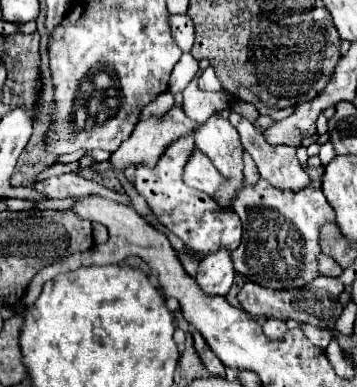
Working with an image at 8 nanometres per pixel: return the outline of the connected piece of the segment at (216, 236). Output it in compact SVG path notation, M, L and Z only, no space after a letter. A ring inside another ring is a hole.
M184 136L184 140L176 140L176 144L172 144L172 148L168 148L168 152L164 152L164 156L160 158L160 164L156 164L156 168L150 170L140 164L140 168L136 168L134 188L138 190L140 196L144 196L154 218L158 218L158 222L162 222L178 238L182 238L182 242L188 248L192 248L192 252L196 252L200 256L206 256L220 248L226 248L232 252L240 244L240 238L242 238L240 218L236 214L232 214L232 210L218 210L216 202L210 200L208 194L188 188L182 182L184 162L188 162L192 148L194 148L192 136Z

